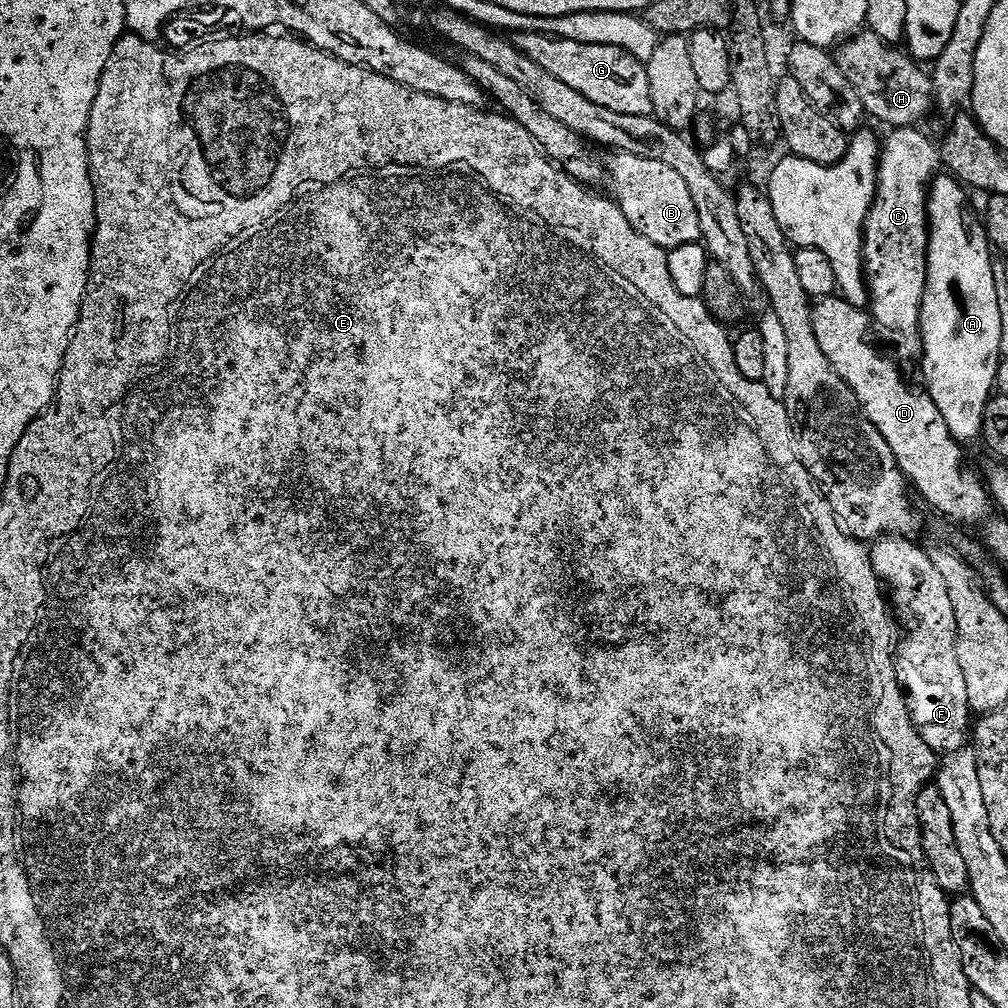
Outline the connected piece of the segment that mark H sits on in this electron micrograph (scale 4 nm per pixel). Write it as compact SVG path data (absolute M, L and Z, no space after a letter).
M861 30L855 36L849 36L835 49L836 64L846 74L846 82L854 86L858 98L862 98L862 106L869 117L872 116L880 124L888 124L889 129L910 128L919 125L920 119L934 108L934 89L932 77L927 71L923 72L921 65L899 47L882 42L878 34Z

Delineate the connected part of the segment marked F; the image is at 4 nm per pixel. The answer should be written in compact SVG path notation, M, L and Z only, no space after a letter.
M895 534L877 539L870 548L872 569L887 587L888 584L892 587L897 602L904 607L912 623L912 629L904 645L901 648L899 645L895 657L896 679L904 689L912 724L932 752L947 754L965 747L969 741L974 713L968 707L966 677L962 675L962 662L958 662L956 619L950 590L946 590L942 574L938 574L927 551L923 547L920 549L914 541Z

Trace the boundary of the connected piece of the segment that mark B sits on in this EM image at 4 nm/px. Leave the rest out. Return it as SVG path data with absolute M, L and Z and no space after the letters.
M616 152L613 160L606 164L606 176L612 179L611 199L616 201L622 214L654 246L671 250L683 244L694 244L700 240L700 223L698 222L698 210L694 210L694 198L690 198L690 189L686 187L686 181L668 166L664 166L660 161L647 160L644 157L636 157L634 154Z

